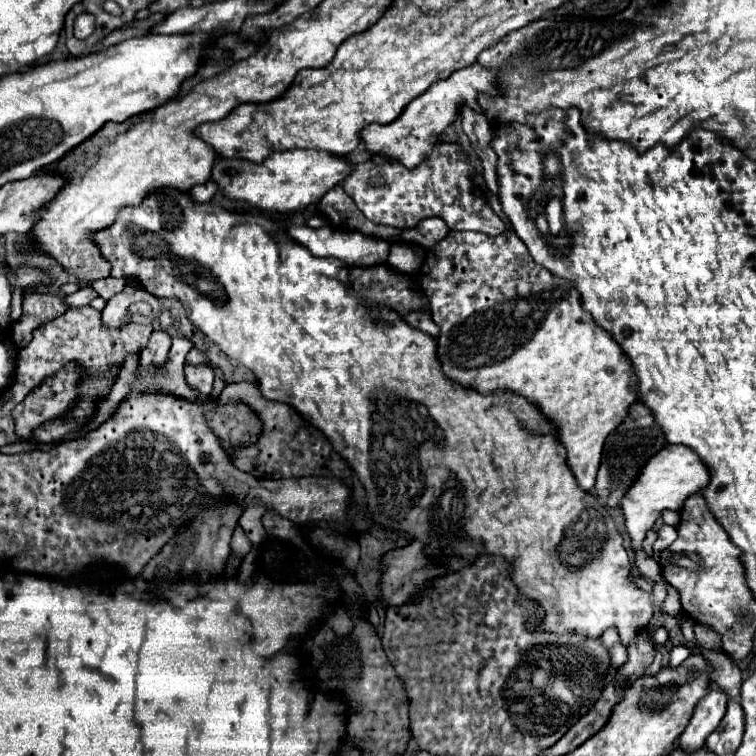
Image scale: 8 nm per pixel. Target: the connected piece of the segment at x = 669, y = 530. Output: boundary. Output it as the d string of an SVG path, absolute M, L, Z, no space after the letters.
M661 524L659 530L657 530L657 542L653 544L653 550L661 552L665 548L671 546L671 542L677 538L677 530L673 526L667 526L667 524Z

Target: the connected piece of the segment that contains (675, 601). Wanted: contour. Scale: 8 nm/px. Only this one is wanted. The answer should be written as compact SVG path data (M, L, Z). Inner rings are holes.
M669 586L667 598L665 598L663 606L661 606L661 612L667 614L667 616L671 616L671 618L675 618L681 612L681 604L679 604L679 598L677 598L677 590L673 590L671 586Z

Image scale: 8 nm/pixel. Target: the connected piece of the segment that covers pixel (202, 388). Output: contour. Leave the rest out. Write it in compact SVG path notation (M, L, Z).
M199 364L199 366L185 366L185 378L189 382L189 388L197 390L199 400L207 400L213 388L213 372L209 366Z

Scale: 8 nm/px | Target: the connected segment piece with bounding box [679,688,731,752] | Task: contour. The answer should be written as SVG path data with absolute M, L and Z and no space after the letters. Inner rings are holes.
M713 688L705 698L699 700L699 704L693 710L693 716L685 728L685 732L679 738L679 746L687 752L699 750L705 744L705 738L719 726L725 706L729 702L729 694L721 688Z

